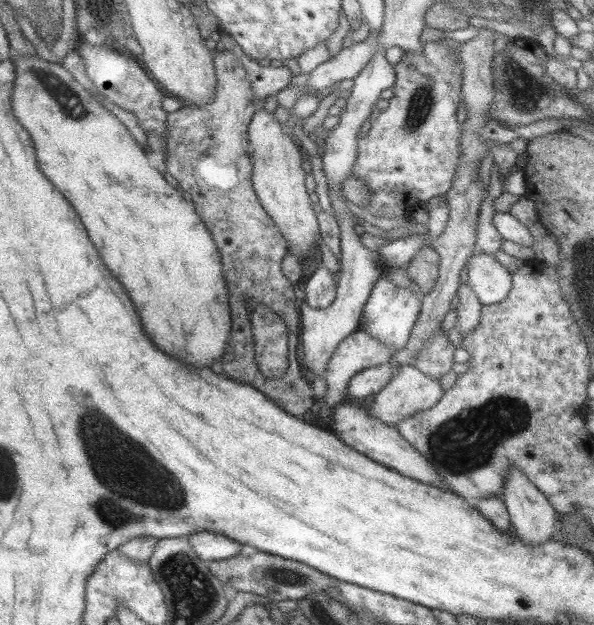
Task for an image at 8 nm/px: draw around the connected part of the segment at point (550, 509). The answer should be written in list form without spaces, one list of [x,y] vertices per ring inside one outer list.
[[[509,465],[506,488],[503,495],[514,534],[518,535],[528,545],[539,545],[550,541],[555,531],[555,523],[559,519],[558,511],[545,497],[545,494],[532,481],[513,465]]]

